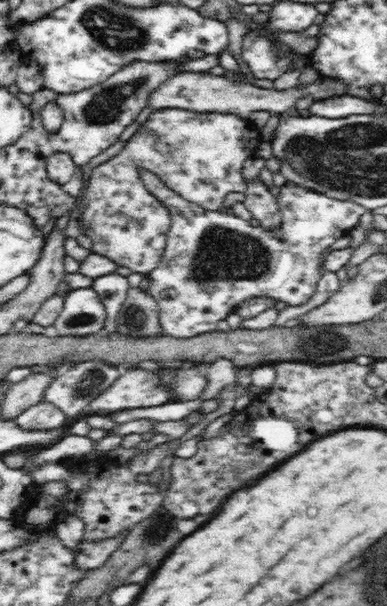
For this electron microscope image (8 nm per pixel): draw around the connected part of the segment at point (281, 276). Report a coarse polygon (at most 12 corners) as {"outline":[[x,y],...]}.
{"outline":[[140,178],[171,216],[147,276],[163,334],[252,296],[308,302],[368,211],[286,182],[268,231]]}

